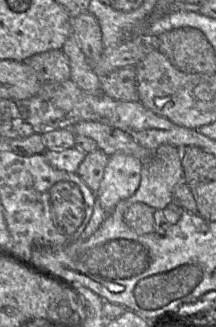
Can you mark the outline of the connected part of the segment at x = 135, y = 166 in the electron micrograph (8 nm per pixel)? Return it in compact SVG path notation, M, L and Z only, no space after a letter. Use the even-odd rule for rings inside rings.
M117 153L109 156L100 186L96 191L97 201L106 214L114 211L117 204L130 198L138 189L143 163L138 158Z

